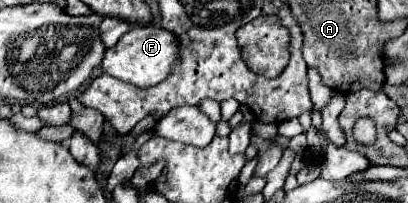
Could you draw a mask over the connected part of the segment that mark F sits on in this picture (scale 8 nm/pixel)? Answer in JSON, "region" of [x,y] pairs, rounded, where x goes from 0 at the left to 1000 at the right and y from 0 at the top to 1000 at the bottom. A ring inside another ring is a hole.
{"region":[[[350,123],[350,133],[326,133],[292,192],[282,232],[262,241],[248,320],[257,360],[267,360],[272,379],[301,389],[331,429],[375,429],[390,399],[409,389],[434,310],[439,310],[439,192],[429,182],[429,163],[400,133]]]}

